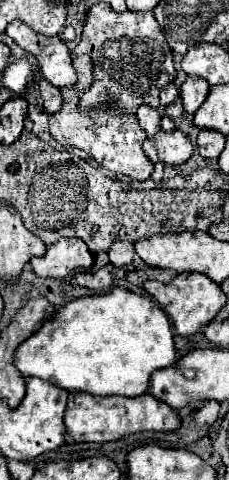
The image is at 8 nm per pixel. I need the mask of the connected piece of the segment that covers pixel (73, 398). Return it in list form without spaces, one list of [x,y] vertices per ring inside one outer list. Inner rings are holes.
[[[70,392],[68,408],[64,414],[64,424],[68,434],[76,442],[116,442],[128,434],[154,430],[154,432],[174,432],[180,428],[180,416],[174,408],[156,400],[152,394],[142,394],[138,398],[122,396],[92,396],[86,392]]]

